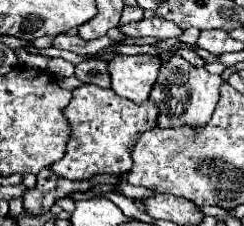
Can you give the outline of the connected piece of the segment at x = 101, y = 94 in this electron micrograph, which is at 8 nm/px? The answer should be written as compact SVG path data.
M81 85L77 89L73 89L73 99L63 109L63 115L69 121L69 127L71 127L71 137L67 141L67 153L65 153L63 159L53 163L49 169L53 173L57 173L59 177L65 177L65 179L71 179L71 181L87 181L89 177L103 175L103 173L113 175L113 177L121 177L121 175L129 173L129 169L133 167L133 161L131 161L133 145L137 143L137 137L141 137L141 133L155 127L157 107L151 99L137 105L137 103L131 103L129 99L119 97L111 89L101 89L101 87L95 87L95 85Z

